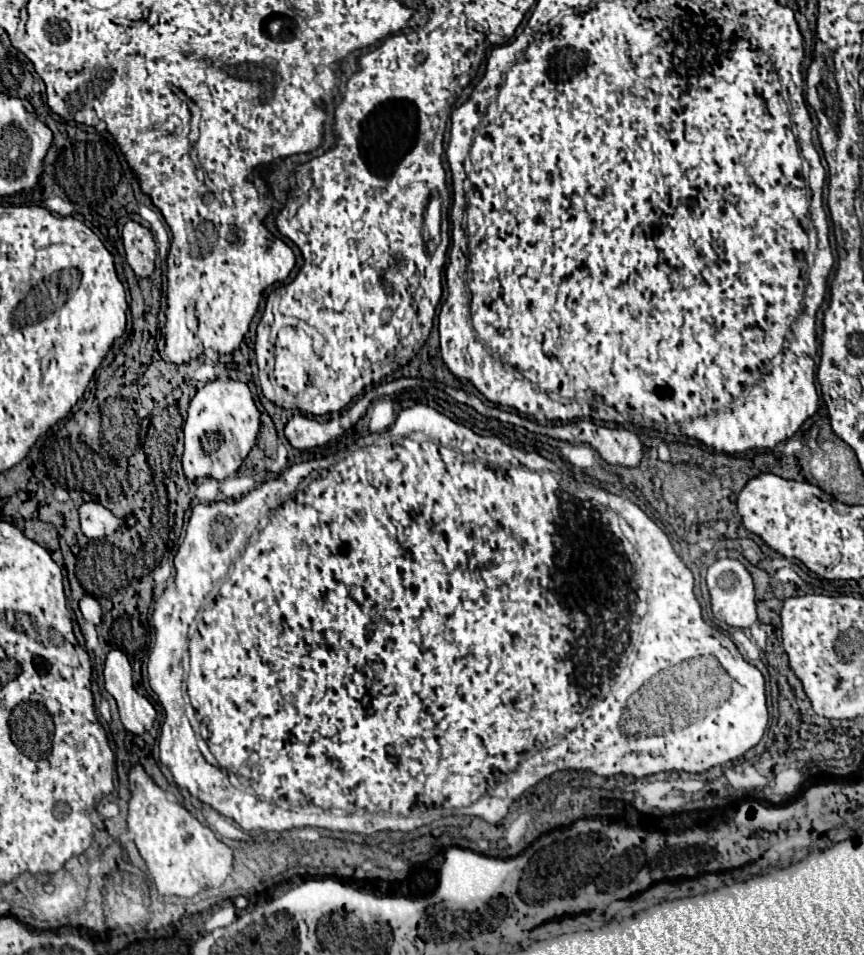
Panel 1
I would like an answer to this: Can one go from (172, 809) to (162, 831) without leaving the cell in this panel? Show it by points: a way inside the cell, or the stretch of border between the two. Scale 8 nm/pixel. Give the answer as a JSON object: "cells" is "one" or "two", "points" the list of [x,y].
{"cells":"one","points":[[170,823]]}

